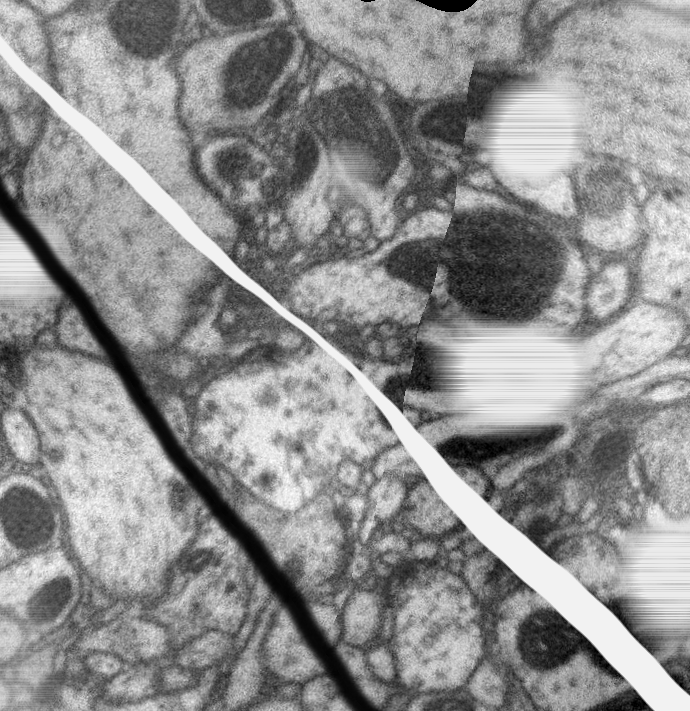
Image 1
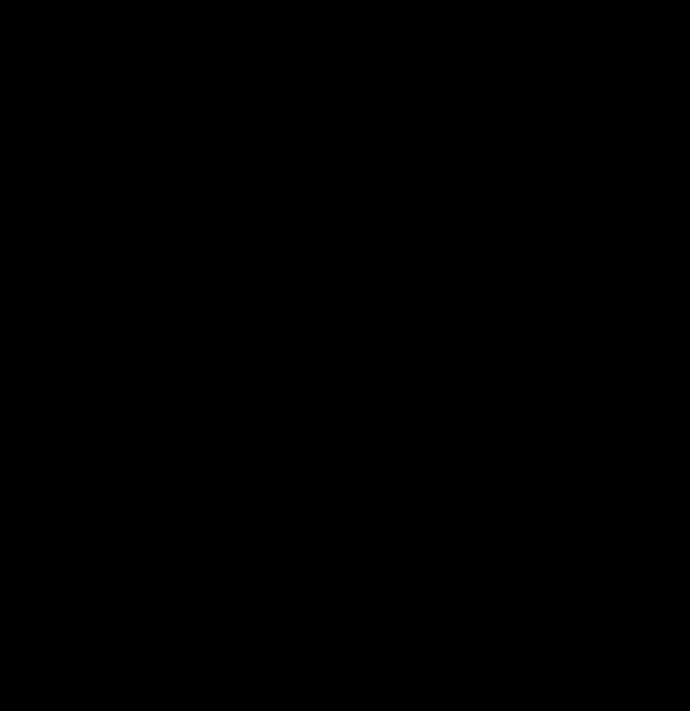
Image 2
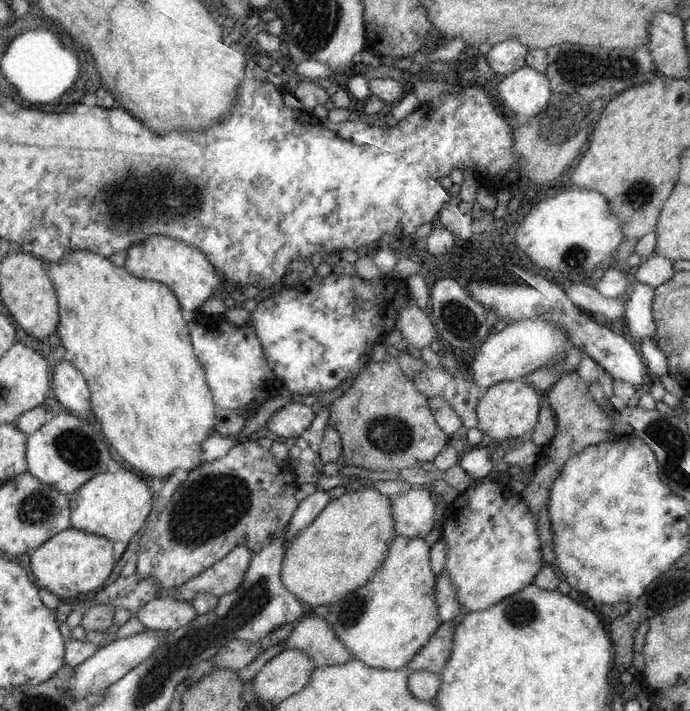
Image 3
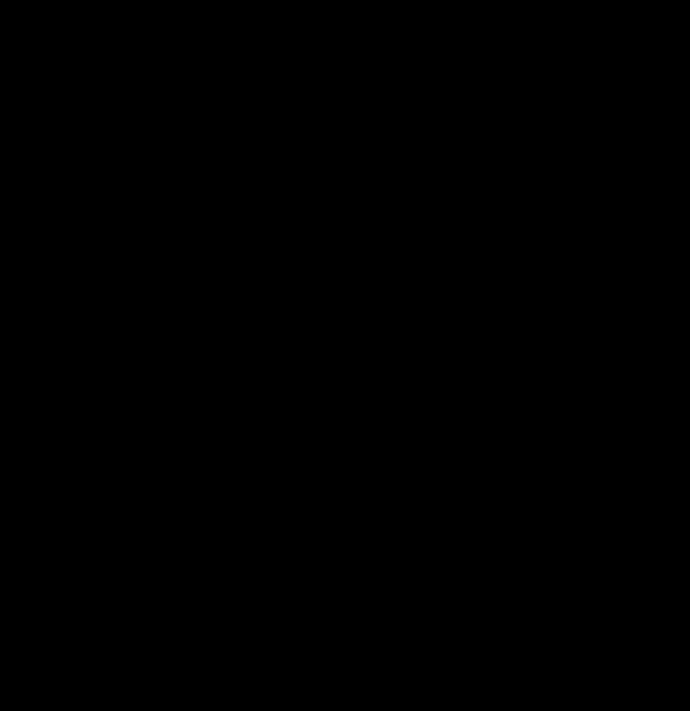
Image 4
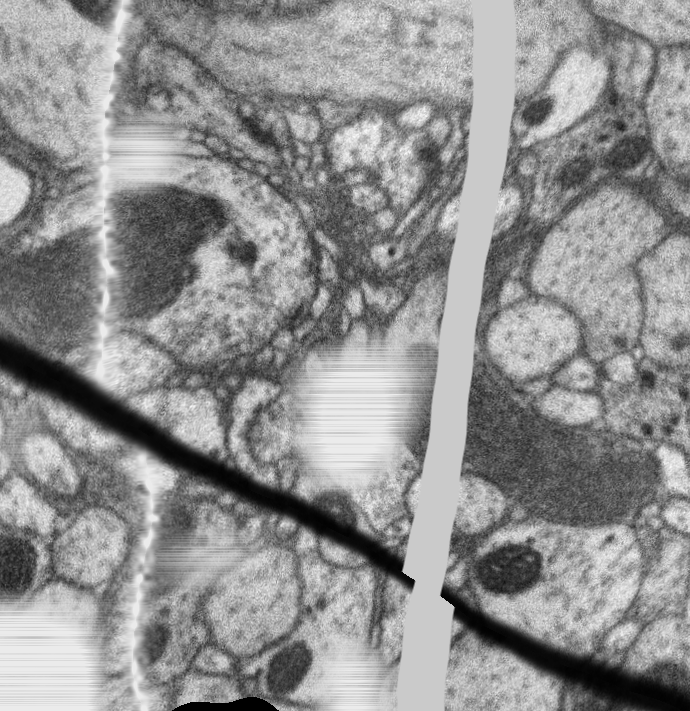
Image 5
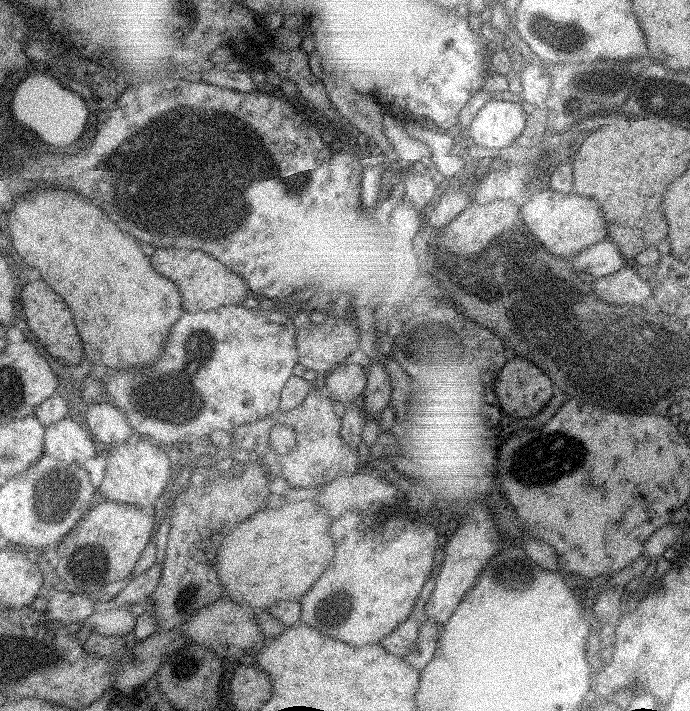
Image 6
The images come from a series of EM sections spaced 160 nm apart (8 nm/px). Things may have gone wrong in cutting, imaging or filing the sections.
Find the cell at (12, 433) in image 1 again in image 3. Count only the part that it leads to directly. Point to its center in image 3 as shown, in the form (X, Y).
(72, 390)

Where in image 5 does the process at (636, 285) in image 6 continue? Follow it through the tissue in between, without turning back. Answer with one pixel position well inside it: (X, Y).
(569, 409)

